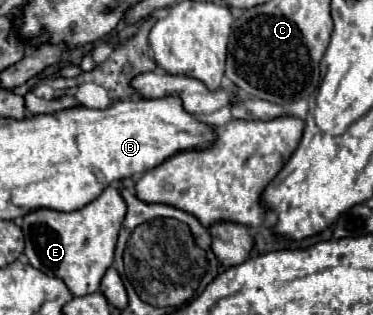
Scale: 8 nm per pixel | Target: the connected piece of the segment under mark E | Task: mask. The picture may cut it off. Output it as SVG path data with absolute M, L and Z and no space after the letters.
M107 186L99 198L75 212L57 212L49 208L33 210L19 222L25 236L25 256L33 268L47 276L61 278L73 296L97 292L105 270L113 262L117 234L125 214L127 206L113 186Z

